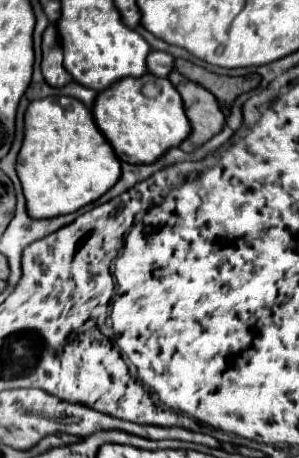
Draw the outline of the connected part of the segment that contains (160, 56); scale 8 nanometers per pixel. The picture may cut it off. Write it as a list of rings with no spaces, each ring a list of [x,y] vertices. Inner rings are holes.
[[[151,51],[147,55],[147,69],[155,77],[167,77],[173,71],[173,57],[165,51]]]

